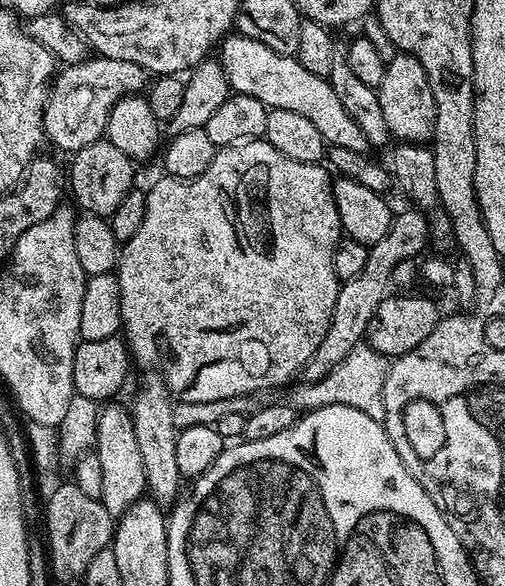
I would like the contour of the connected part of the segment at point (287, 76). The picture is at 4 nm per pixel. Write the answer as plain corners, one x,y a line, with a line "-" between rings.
239,31
220,41
218,53
219,49
218,60
226,71
228,87
232,93
254,95
254,99
258,99
269,109
295,111
297,115
303,115
310,119
310,123
314,123
314,127
318,127
318,131
322,131
328,145
350,147
350,151
363,154
369,152
366,135
362,135
358,123
350,119
346,107
342,107
338,95
334,95
334,87
327,77
319,77
312,71
306,71
306,67
302,67
295,56
287,57
278,51
270,51
266,43
258,43
258,39
250,39

